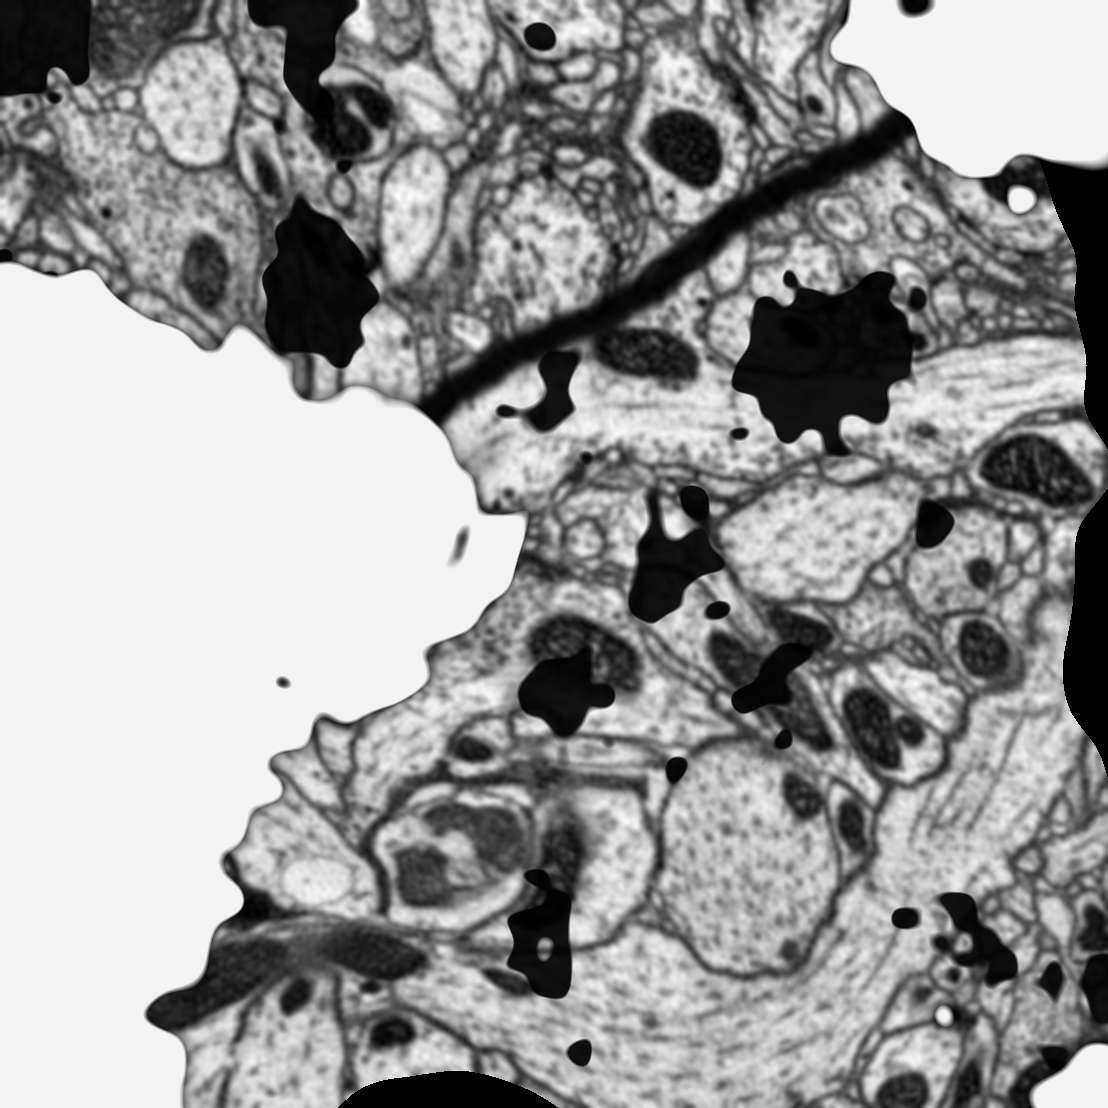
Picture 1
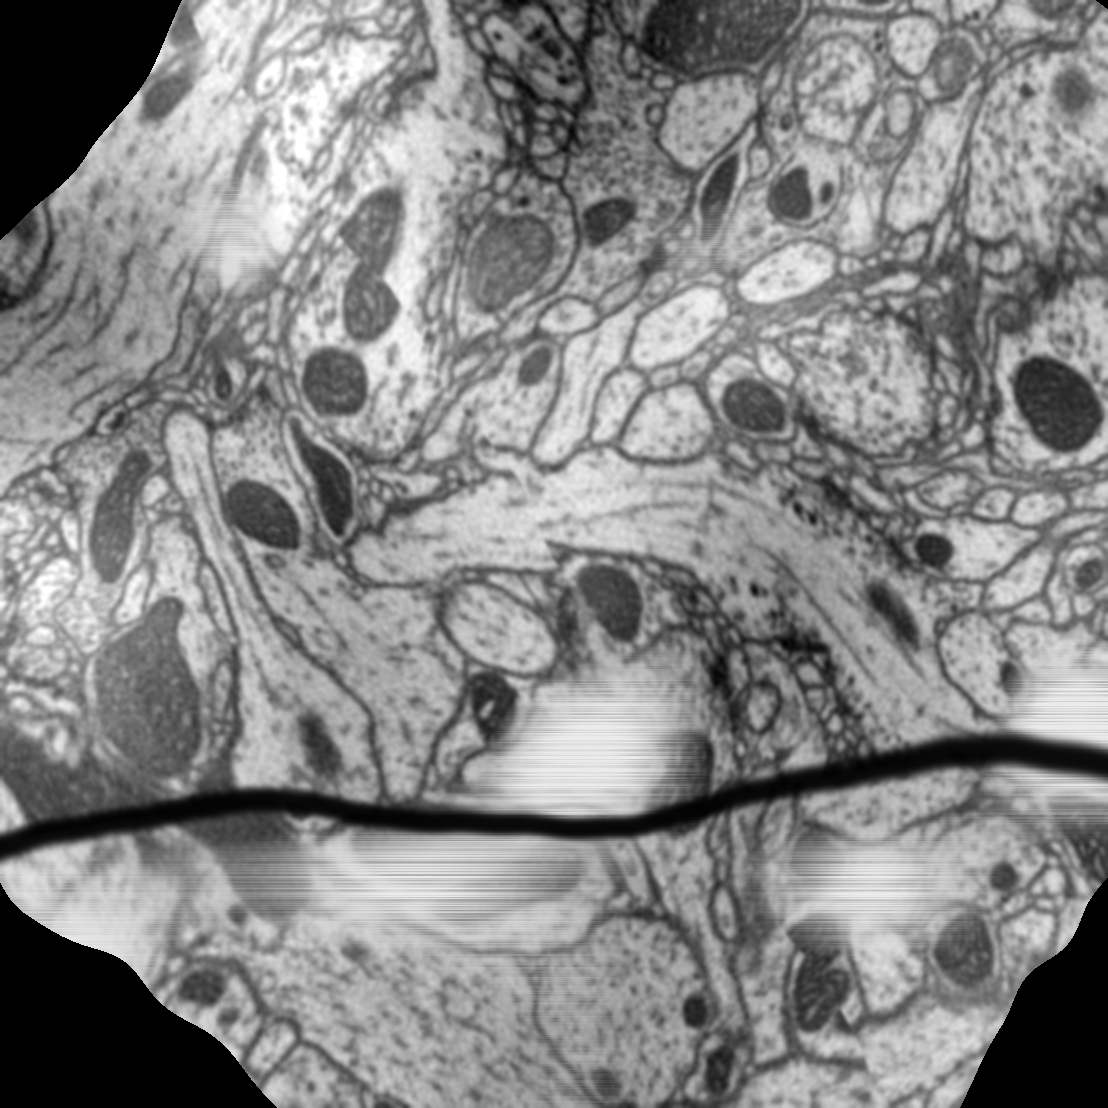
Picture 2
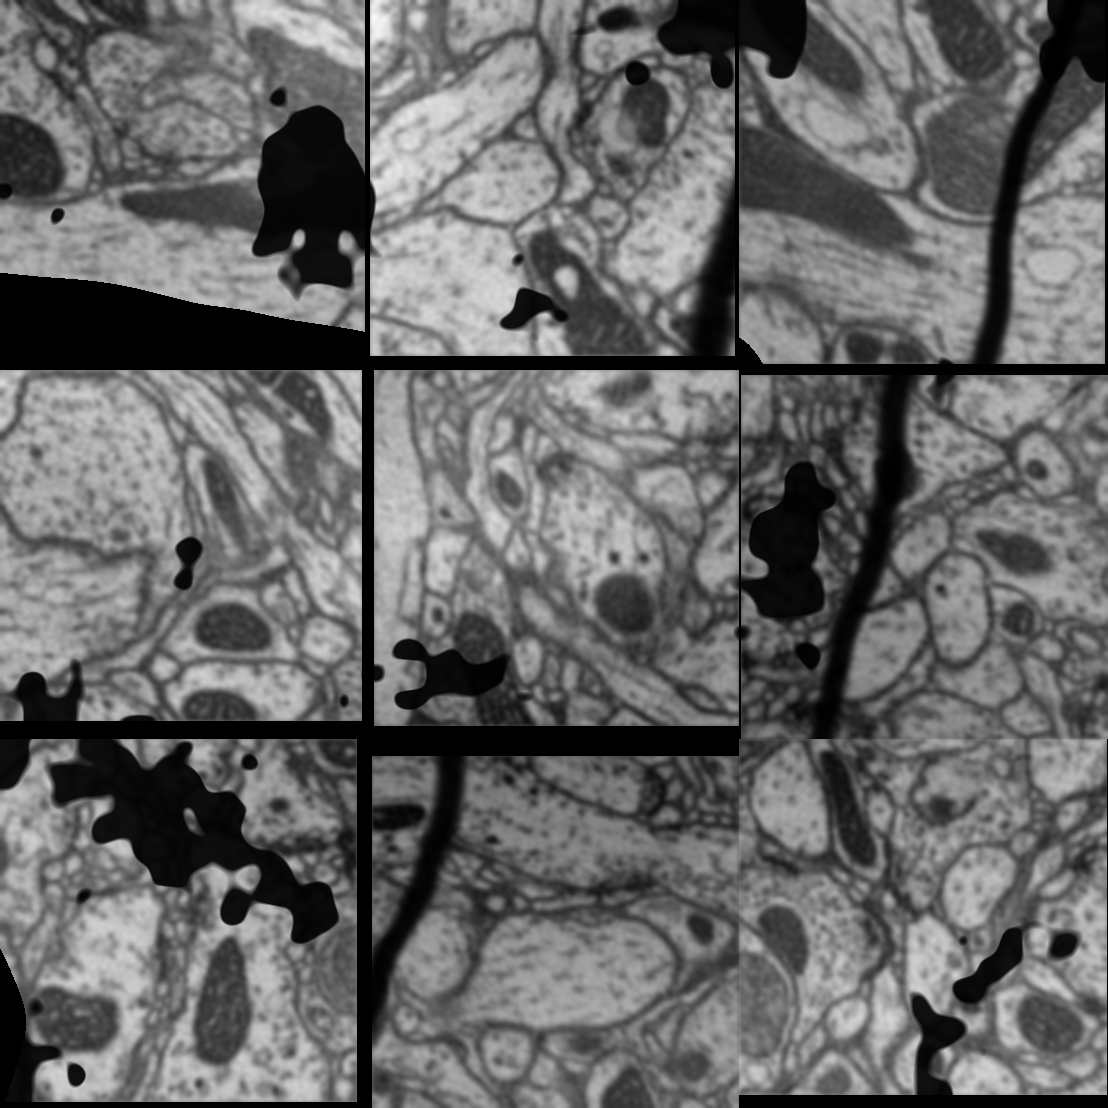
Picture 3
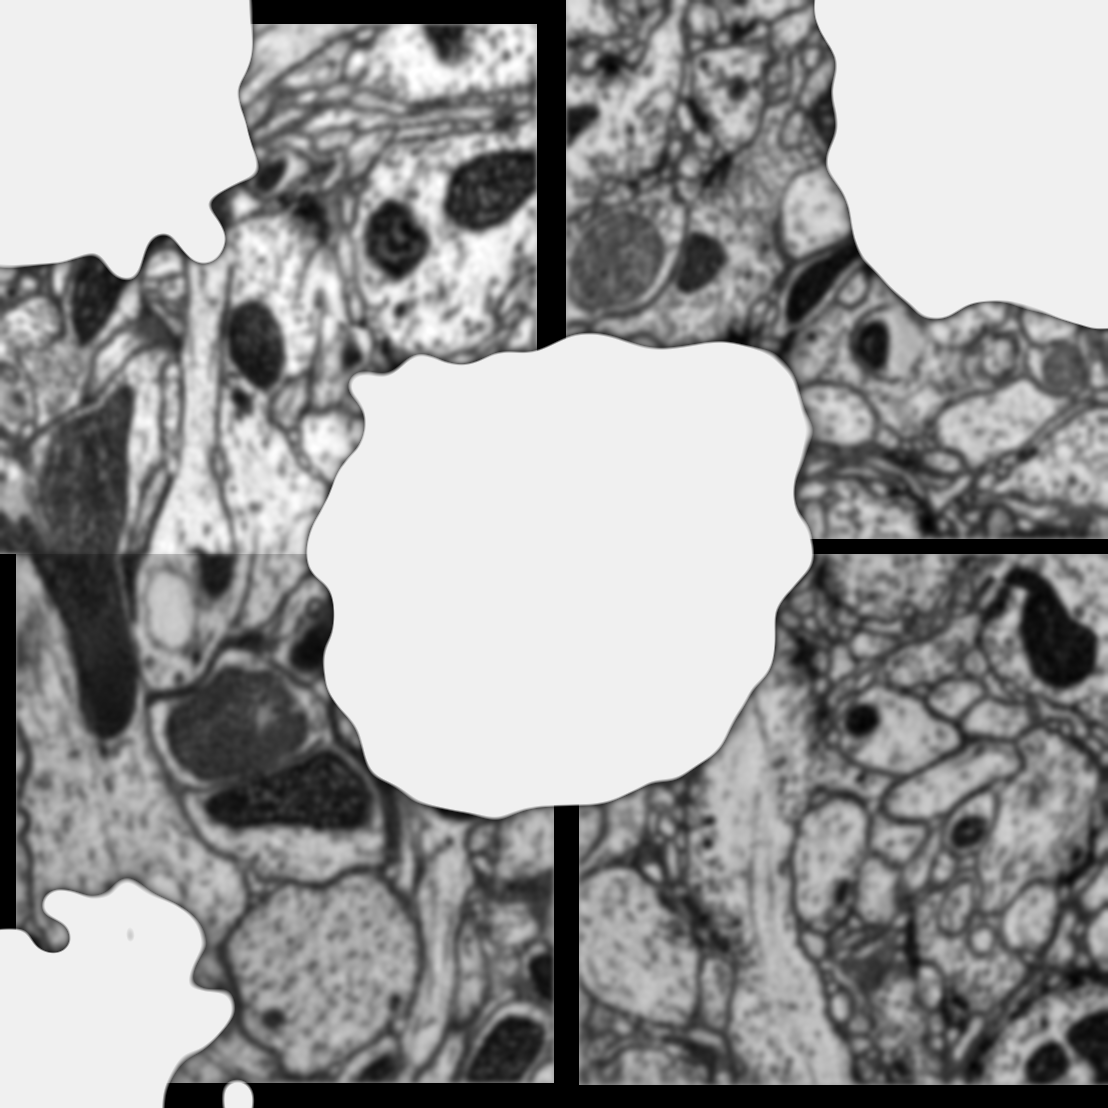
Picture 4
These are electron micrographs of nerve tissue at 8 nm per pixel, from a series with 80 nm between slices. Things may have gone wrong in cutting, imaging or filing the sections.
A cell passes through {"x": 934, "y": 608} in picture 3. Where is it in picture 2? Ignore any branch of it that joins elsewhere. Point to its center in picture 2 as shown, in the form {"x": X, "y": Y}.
{"x": 1023, "y": 580}

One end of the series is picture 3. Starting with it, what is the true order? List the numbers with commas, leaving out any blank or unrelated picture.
3, 4, 2, 1

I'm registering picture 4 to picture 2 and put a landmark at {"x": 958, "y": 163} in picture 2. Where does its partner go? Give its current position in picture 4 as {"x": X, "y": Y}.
{"x": 1028, "y": 438}

